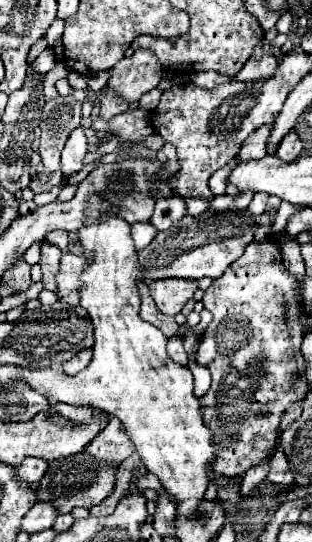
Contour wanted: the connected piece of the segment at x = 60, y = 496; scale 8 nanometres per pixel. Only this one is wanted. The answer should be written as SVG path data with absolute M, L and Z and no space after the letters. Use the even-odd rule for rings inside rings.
M76 453L64 459L56 459L48 465L48 471L44 473L44 477L36 487L36 495L38 495L38 501L46 501L48 493L52 493L50 489L54 489L54 505L58 505L60 513L72 511L74 505L92 507L110 495L114 487L114 473L116 473L114 465L112 467L100 465L100 461L92 461L92 457L88 457L86 453ZM70 489L74 489L74 493L70 493Z

